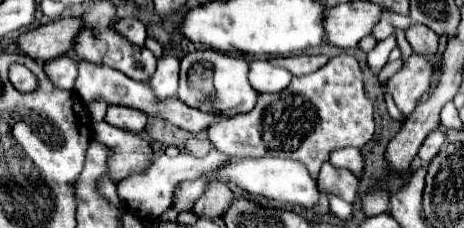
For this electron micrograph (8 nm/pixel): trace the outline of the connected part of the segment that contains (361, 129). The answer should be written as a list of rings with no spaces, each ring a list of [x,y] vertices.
[[[341,54],[313,74],[293,78],[279,94],[259,94],[251,112],[231,118],[223,116],[207,130],[207,138],[231,158],[275,156],[299,160],[317,180],[331,152],[347,146],[363,148],[373,138],[373,132],[373,102],[363,90],[359,62],[349,54]]]

